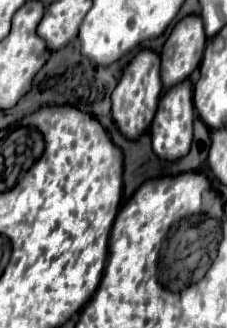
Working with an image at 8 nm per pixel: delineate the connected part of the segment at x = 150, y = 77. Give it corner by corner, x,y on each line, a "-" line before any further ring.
142,50
136,58
124,68
122,78
112,92
112,118
128,140
138,140
152,124
158,100
162,96
162,80
160,80
160,56
150,50

